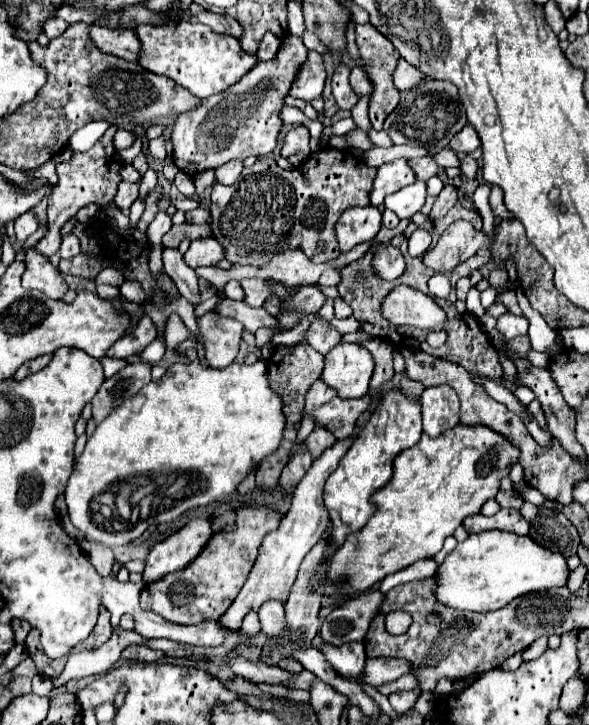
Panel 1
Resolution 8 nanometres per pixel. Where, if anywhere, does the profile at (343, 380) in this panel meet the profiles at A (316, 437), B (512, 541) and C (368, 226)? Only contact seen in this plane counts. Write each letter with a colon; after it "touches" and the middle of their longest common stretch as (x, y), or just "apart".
A: apart
B: apart
C: apart

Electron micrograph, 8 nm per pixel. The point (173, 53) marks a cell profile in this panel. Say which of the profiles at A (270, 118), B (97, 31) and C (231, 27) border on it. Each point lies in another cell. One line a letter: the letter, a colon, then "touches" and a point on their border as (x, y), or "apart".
A: touches (231, 84)
B: touches (138, 44)
C: touches (214, 31)

